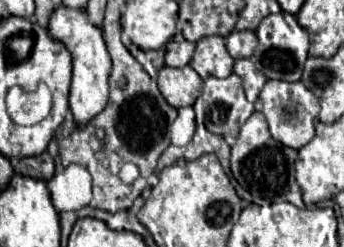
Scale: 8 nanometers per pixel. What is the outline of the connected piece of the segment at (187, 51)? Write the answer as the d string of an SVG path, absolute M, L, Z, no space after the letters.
M181 40L181 42L169 42L167 44L167 54L165 54L165 64L167 66L175 66L175 68L183 68L191 62L195 52L195 44Z

